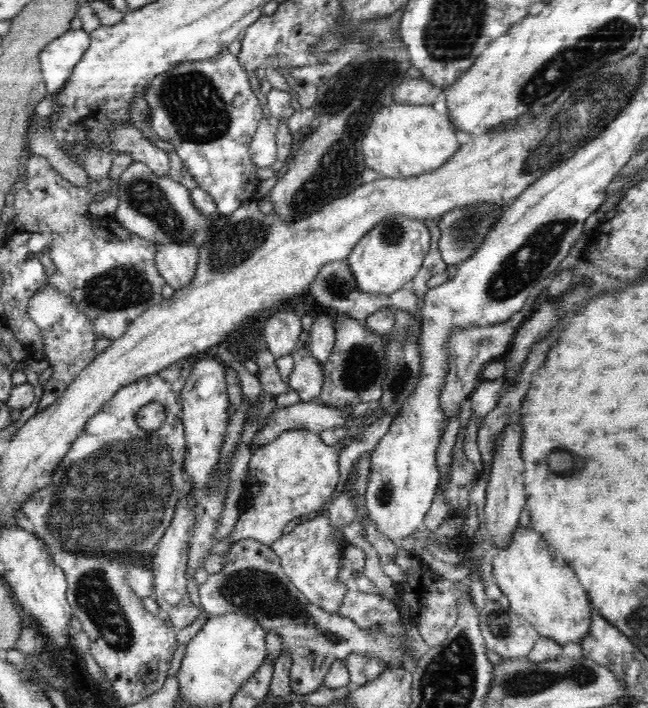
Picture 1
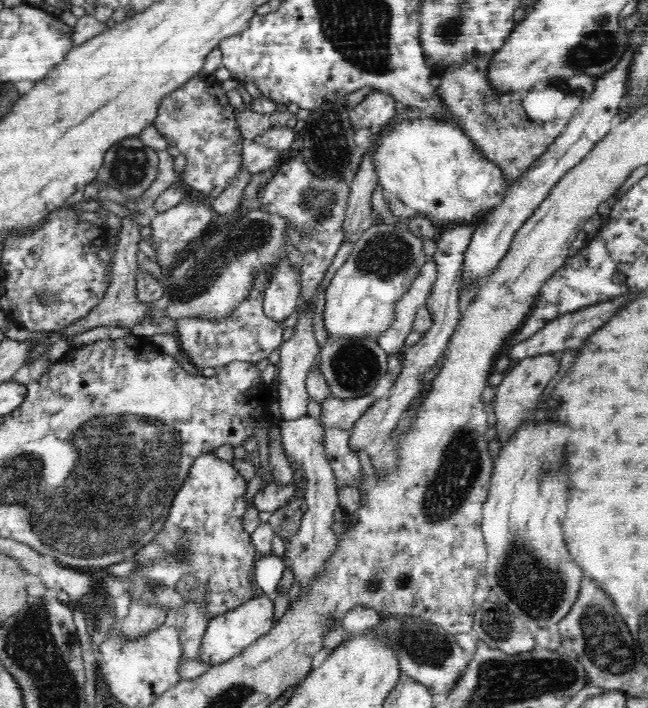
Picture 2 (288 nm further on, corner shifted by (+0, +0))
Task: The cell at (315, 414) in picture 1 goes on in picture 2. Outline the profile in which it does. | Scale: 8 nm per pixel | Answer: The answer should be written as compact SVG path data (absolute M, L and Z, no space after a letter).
M366 394L362 398L348 398L348 400L328 400L322 404L324 414L320 422L328 428L340 428L340 430L354 430L356 422L362 418L366 410L372 408L372 404L378 402L374 394Z

